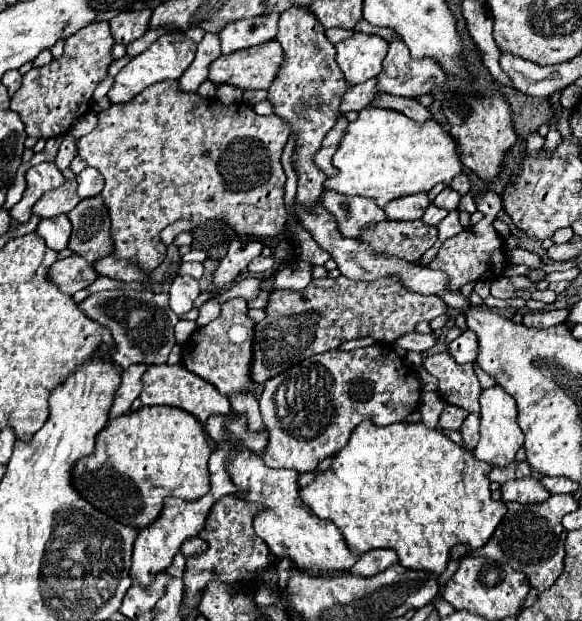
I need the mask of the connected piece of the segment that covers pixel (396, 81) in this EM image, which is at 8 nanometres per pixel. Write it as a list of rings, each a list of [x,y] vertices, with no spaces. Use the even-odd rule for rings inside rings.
[[[395,38],[389,42],[389,52],[383,60],[381,76],[377,78],[379,92],[417,98],[439,88],[443,82],[445,74],[435,58],[413,58],[403,40]]]

